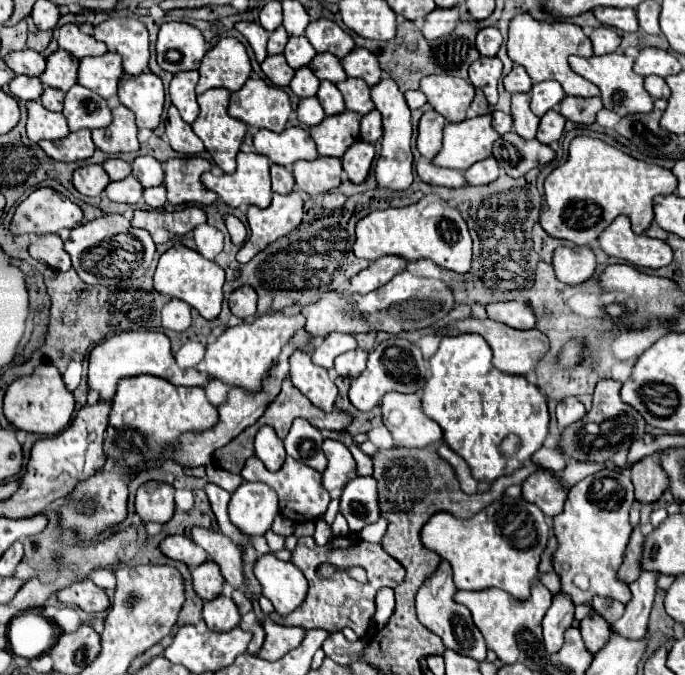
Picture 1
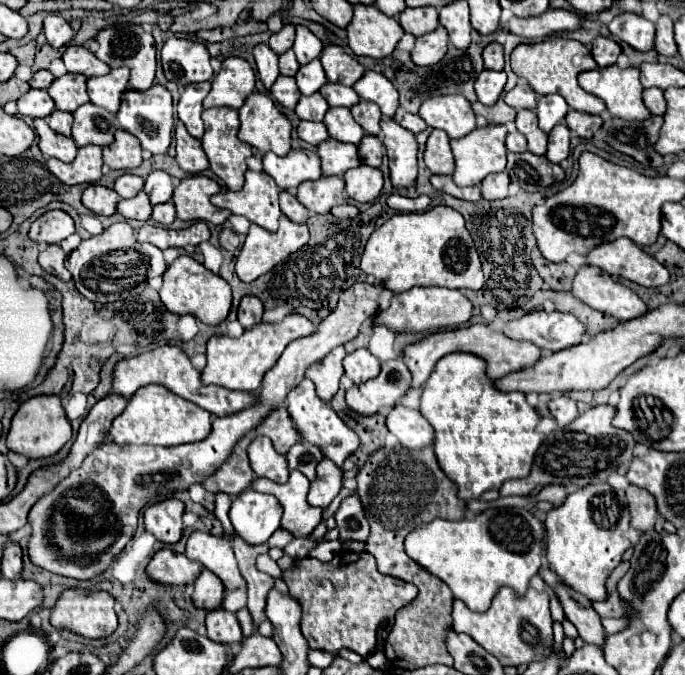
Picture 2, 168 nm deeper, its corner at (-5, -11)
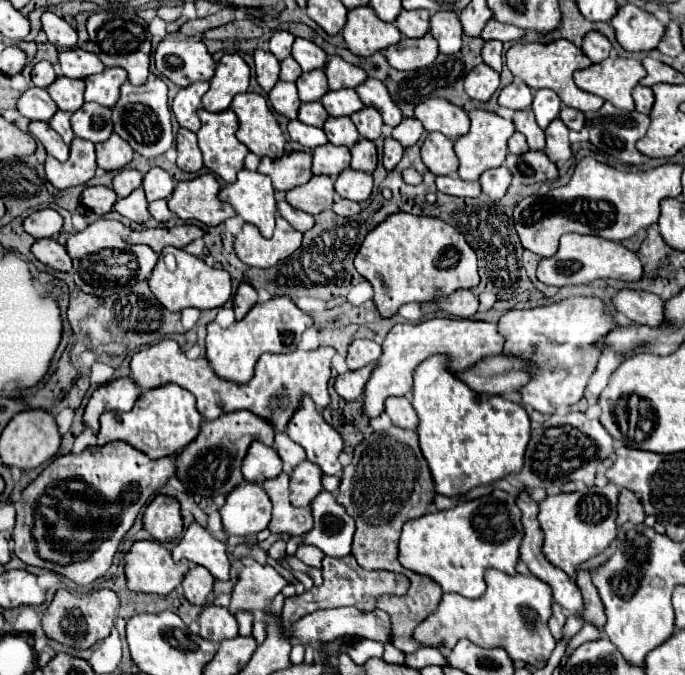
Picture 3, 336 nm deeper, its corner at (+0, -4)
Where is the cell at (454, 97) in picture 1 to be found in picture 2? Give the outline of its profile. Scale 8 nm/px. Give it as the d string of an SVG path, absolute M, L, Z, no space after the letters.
M431 96L421 104L419 116L427 122L429 128L439 128L449 134L449 138L463 138L475 128L475 114L471 104L455 96Z

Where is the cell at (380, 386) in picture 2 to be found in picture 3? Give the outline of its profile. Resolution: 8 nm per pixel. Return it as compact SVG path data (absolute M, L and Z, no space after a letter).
M376 363L372 365L366 365L364 369L358 369L358 371L348 371L344 375L338 375L336 377L336 383L334 383L334 389L336 393L344 399L344 401L356 401L364 395L364 387L372 375L372 371L376 369Z

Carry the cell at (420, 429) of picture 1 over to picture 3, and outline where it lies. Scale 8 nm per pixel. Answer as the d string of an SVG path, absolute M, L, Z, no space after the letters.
M390 397L386 401L386 413L396 427L410 431L418 429L418 415L406 397Z

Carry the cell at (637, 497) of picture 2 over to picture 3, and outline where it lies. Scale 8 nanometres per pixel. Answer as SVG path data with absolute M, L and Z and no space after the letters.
M622 489L620 499L618 499L618 525L624 525L626 521L632 523L644 523L646 513L642 509L642 501L636 497L636 493Z

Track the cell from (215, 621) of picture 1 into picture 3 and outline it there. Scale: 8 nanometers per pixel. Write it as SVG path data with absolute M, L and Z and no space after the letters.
M206 605L198 617L200 623L200 635L204 635L210 641L226 641L238 637L238 625L234 615L220 605Z

